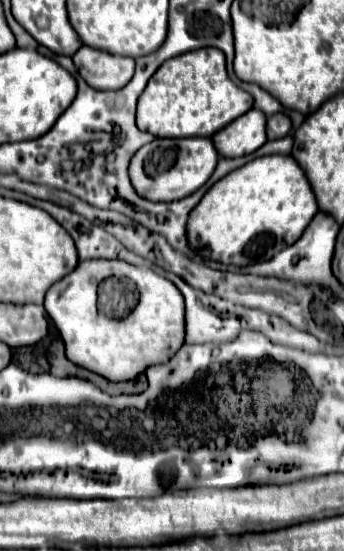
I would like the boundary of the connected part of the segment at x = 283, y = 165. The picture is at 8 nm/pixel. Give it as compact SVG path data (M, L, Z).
M264 156L256 158L222 180L218 180L198 202L198 206L188 214L188 246L196 250L202 258L220 262L220 264L232 264L232 266L248 266L254 262L270 260L280 248L286 248L288 244L294 244L304 228L310 224L312 216L318 212L314 192L298 166L298 162L292 156Z

